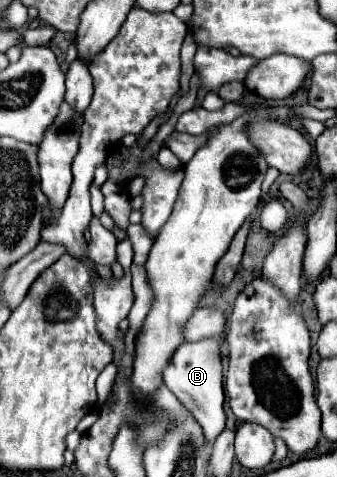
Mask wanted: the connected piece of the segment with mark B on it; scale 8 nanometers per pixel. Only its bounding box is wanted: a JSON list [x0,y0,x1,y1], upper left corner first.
[163,338,225,444]

